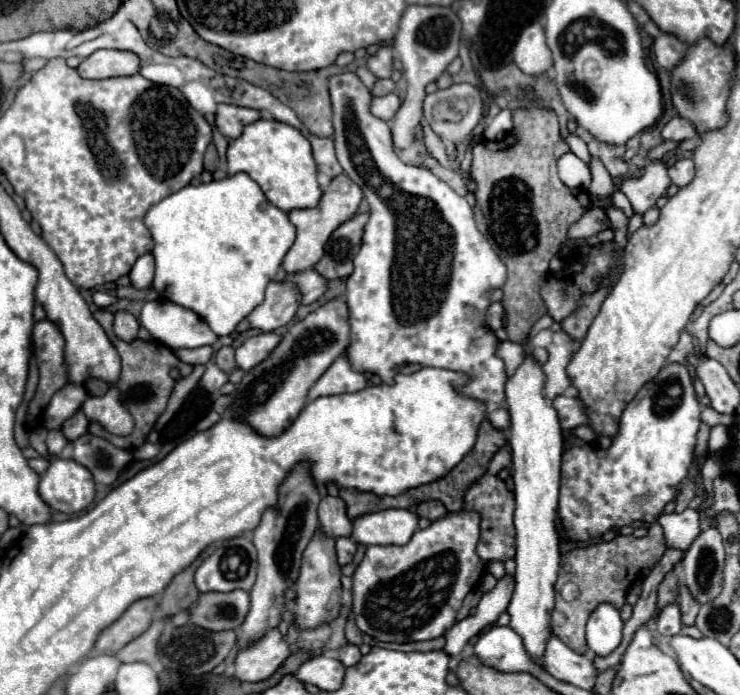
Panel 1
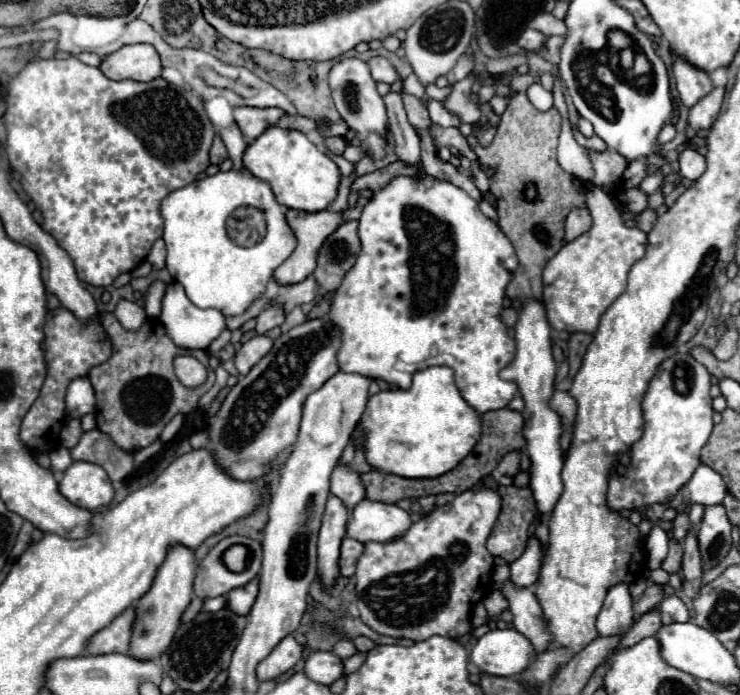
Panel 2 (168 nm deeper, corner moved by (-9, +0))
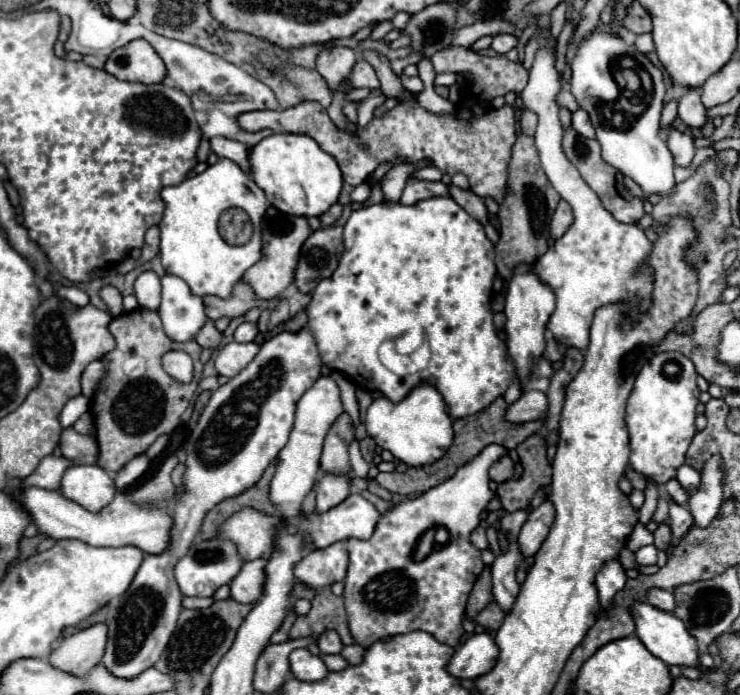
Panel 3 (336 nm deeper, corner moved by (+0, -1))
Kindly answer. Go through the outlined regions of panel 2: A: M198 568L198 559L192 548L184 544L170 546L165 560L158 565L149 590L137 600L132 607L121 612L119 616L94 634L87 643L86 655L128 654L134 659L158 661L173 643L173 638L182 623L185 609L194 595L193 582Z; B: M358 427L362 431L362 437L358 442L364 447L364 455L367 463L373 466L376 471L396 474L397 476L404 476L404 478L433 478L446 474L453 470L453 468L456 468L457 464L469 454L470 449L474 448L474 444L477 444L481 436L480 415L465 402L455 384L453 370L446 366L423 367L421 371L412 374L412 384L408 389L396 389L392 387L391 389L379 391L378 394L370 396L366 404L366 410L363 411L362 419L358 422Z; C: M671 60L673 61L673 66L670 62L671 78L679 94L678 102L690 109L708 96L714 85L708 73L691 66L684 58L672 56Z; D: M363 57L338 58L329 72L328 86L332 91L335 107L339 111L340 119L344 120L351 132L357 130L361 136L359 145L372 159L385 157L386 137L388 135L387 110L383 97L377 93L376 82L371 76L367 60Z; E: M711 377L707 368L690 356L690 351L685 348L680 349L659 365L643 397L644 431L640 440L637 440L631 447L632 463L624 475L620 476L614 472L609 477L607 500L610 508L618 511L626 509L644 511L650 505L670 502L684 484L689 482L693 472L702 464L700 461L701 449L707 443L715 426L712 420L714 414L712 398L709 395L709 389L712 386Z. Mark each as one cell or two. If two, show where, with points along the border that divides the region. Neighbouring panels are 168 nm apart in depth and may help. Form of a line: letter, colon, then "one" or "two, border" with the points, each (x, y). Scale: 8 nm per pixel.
A: two, border (133, 606), (130, 630), (128, 653)
B: one
C: one
D: one
E: one

